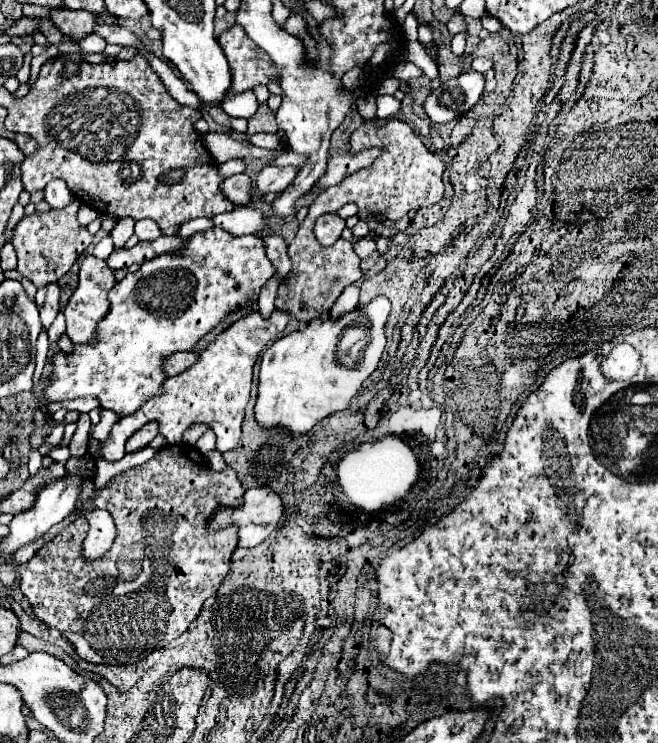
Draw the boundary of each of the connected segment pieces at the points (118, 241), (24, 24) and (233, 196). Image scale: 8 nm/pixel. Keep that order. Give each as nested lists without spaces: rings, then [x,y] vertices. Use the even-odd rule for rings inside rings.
[[[123,217],[117,221],[117,225],[111,231],[115,247],[124,247],[125,241],[133,235],[133,225],[135,225],[135,221],[131,217]]]
[[[21,17],[17,25],[13,25],[7,35],[11,37],[19,37],[19,35],[33,35],[33,31],[39,29],[39,21],[37,19],[29,19],[29,17]]]
[[[245,173],[231,175],[223,179],[221,191],[233,205],[247,205],[251,199],[251,179]]]

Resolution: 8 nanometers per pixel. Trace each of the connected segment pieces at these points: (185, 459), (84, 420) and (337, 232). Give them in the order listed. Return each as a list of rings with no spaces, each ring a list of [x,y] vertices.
[[[182,444],[162,447],[153,459],[113,477],[103,489],[97,489],[93,481],[81,487],[77,509],[87,499],[93,507],[107,509],[119,529],[109,557],[95,563],[85,563],[81,557],[81,539],[87,535],[87,519],[77,517],[55,539],[47,541],[25,565],[19,567],[19,587],[29,599],[33,613],[49,627],[61,631],[67,637],[77,655],[91,663],[133,663],[149,655],[153,649],[161,649],[187,631],[191,621],[203,609],[203,603],[217,593],[221,581],[229,573],[229,561],[237,545],[233,531],[219,531],[217,535],[205,535],[205,515],[217,507],[217,503],[241,503],[243,487],[231,467],[215,473],[205,457],[194,447]]]
[[[81,413],[77,421],[77,431],[69,441],[71,457],[83,457],[83,453],[87,453],[87,441],[89,441],[89,415]]]
[[[335,213],[321,215],[315,221],[315,237],[323,245],[333,245],[341,237],[343,229],[345,229],[345,221],[339,215],[335,215]]]

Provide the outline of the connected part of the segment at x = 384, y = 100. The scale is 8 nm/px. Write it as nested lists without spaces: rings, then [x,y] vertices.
[[[379,95],[377,97],[377,117],[379,119],[387,119],[391,115],[395,115],[401,107],[401,101],[397,101],[393,95]]]

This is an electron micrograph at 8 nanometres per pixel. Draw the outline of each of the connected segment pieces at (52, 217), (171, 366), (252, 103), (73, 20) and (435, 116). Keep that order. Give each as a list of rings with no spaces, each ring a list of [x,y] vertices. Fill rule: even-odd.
[[[73,199],[67,207],[63,209],[49,209],[45,213],[31,213],[25,215],[13,229],[13,247],[19,257],[17,271],[33,281],[37,287],[47,285],[51,281],[57,281],[63,273],[71,269],[75,259],[91,245],[93,235],[79,225],[77,221],[77,211],[83,203],[79,199]]]
[[[191,351],[185,353],[173,353],[167,359],[163,359],[163,371],[165,375],[179,375],[181,371],[185,371],[187,367],[191,367],[197,361],[197,355]]]
[[[245,91],[233,99],[225,99],[225,103],[221,105],[223,111],[229,115],[229,117],[243,117],[243,119],[249,119],[257,107],[259,107],[259,101],[257,97],[251,93],[251,91]]]
[[[53,9],[51,19],[55,27],[63,33],[69,35],[73,41],[93,33],[93,27],[97,23],[107,23],[99,15],[89,13],[89,11],[71,11],[71,9]]]
[[[465,71],[447,83],[441,83],[439,91],[431,91],[423,103],[425,115],[431,123],[447,123],[463,117],[483,93],[485,79],[477,71]]]

